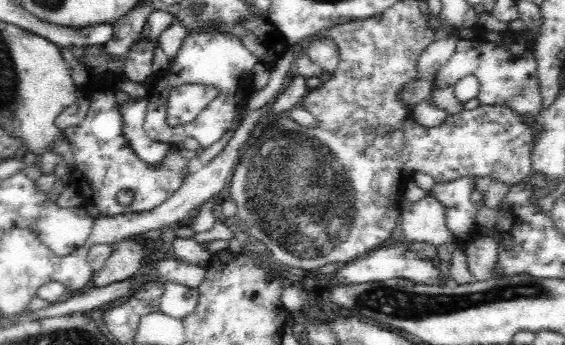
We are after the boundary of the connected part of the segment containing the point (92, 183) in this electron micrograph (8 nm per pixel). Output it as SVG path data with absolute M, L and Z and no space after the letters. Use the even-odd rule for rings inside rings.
M92 93L88 98L89 106L84 120L79 125L64 130L74 157L69 175L71 183L79 191L85 204L96 206L99 216L116 218L126 212L152 212L182 186L184 179L190 174L192 159L184 157L179 148L170 144L166 154L159 160L159 166L148 165L127 145L121 131L123 119L115 94ZM120 192L132 192L132 202L122 205L117 197Z

